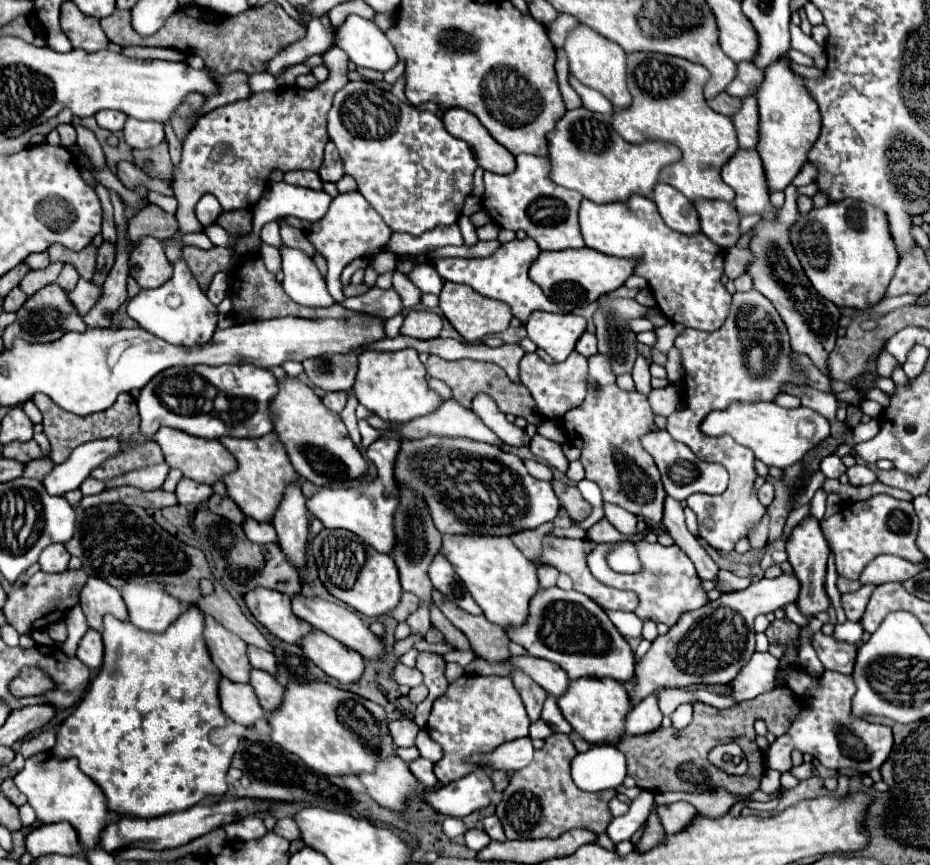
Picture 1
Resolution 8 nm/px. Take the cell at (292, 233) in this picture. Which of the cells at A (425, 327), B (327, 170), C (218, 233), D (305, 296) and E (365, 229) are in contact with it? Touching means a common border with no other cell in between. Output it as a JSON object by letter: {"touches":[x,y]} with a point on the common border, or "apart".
{"A":"apart","B":"apart","C":"apart","D":{"touches":[298,249]},"E":{"touches":[310,242]}}

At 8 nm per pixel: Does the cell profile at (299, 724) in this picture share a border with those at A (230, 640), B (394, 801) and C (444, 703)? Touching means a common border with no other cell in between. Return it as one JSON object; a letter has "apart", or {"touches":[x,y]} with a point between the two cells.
{"A":"apart","B":{"touches":[375,765]},"C":"apart"}

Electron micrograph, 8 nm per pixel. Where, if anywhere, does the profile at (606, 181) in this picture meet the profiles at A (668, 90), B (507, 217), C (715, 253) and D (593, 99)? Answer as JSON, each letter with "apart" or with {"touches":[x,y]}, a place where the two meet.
{"A":{"touches":[648,139]},"B":{"touches":[561,185]},"C":{"touches":[615,201]},"D":{"touches":[596,111]}}

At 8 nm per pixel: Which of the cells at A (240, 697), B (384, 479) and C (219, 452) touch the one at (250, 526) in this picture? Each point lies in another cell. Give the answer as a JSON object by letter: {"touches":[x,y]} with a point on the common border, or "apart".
{"A":"apart","B":"apart","C":"apart"}

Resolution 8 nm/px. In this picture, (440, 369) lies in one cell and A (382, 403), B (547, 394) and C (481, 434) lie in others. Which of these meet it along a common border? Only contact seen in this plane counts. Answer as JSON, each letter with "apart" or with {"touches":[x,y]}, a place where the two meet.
{"A":{"touches":[425,370]},"B":{"touches":[532,400]},"C":{"touches":[460,404]}}

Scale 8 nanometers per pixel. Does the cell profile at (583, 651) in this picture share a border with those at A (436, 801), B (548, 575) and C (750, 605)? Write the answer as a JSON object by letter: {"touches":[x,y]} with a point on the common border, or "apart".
{"A":"apart","B":{"touches":[547,588]},"C":{"touches":[634,669]}}

